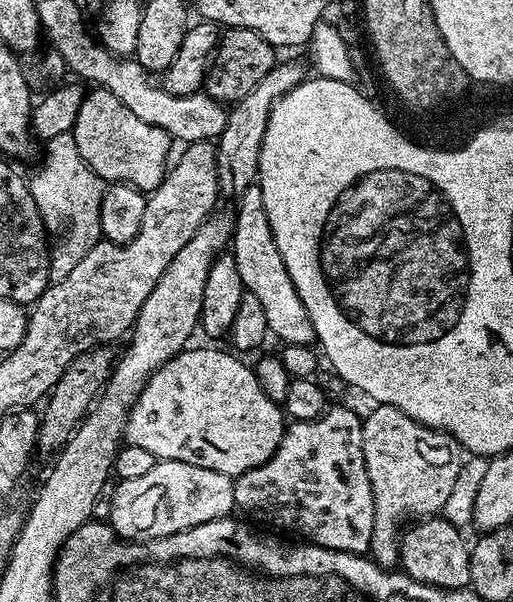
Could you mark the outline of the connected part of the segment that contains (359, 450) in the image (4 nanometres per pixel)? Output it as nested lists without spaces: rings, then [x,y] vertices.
[[[330,405],[325,413],[320,414],[318,418],[311,420],[290,421],[285,427],[285,434],[281,438],[281,443],[275,448],[275,452],[263,464],[251,468],[247,472],[236,475],[233,478],[233,505],[238,511],[242,510],[246,519],[254,523],[266,522],[269,526],[274,526],[277,530],[290,530],[298,539],[314,546],[322,546],[328,550],[342,550],[348,554],[359,554],[362,556],[370,553],[369,545],[371,544],[371,528],[375,524],[375,496],[371,492],[371,480],[367,476],[367,464],[363,460],[363,428],[361,427],[363,418],[359,413],[348,410],[345,406]]]

